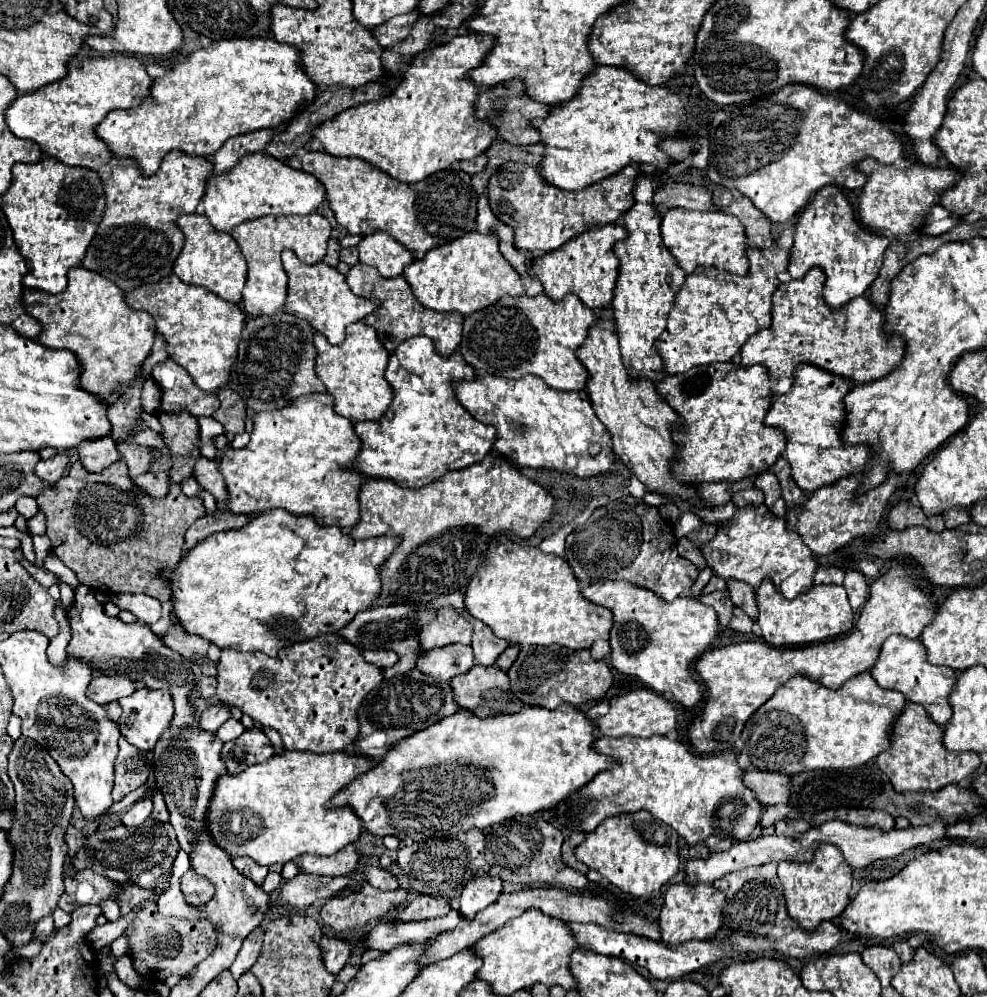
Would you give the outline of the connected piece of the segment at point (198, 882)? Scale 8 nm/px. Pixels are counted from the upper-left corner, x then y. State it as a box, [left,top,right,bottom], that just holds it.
[180,871,214,907]

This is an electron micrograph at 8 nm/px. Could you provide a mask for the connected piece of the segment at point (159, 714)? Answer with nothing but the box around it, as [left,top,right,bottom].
[118,689,174,751]

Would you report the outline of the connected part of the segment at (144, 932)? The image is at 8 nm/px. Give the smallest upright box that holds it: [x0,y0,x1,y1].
[118,873,216,981]

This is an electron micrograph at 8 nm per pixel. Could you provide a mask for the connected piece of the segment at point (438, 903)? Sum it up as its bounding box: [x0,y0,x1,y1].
[396,895,450,921]

